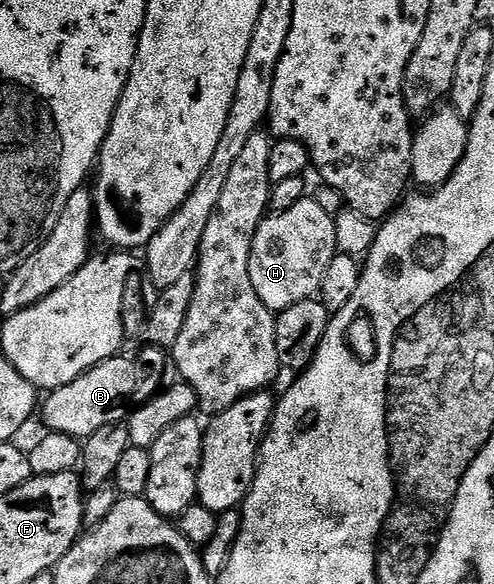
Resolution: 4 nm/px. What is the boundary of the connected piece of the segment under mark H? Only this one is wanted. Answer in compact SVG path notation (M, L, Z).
M305 197L296 201L290 209L267 214L262 224L256 229L256 237L252 241L252 253L248 261L248 277L252 277L252 286L256 294L268 309L275 313L288 309L305 299L315 298L321 292L324 281L324 269L332 262L332 257L339 254L336 243L335 216L324 213L313 197Z

